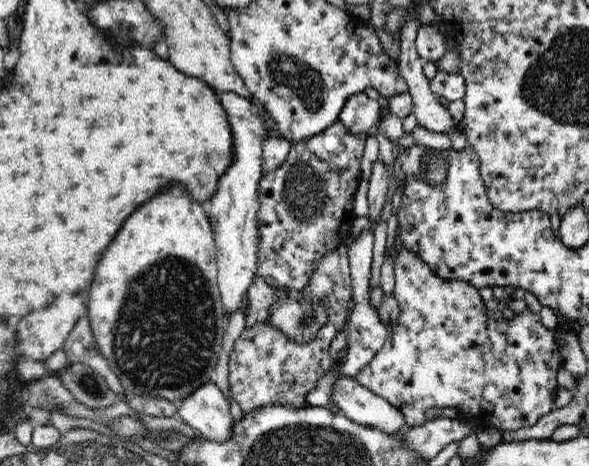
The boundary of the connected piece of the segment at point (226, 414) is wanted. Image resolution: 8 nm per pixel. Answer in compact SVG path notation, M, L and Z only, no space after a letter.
M214 381L183 398L182 406L177 408L177 417L211 442L227 442L227 438L231 438L234 418L229 403Z

